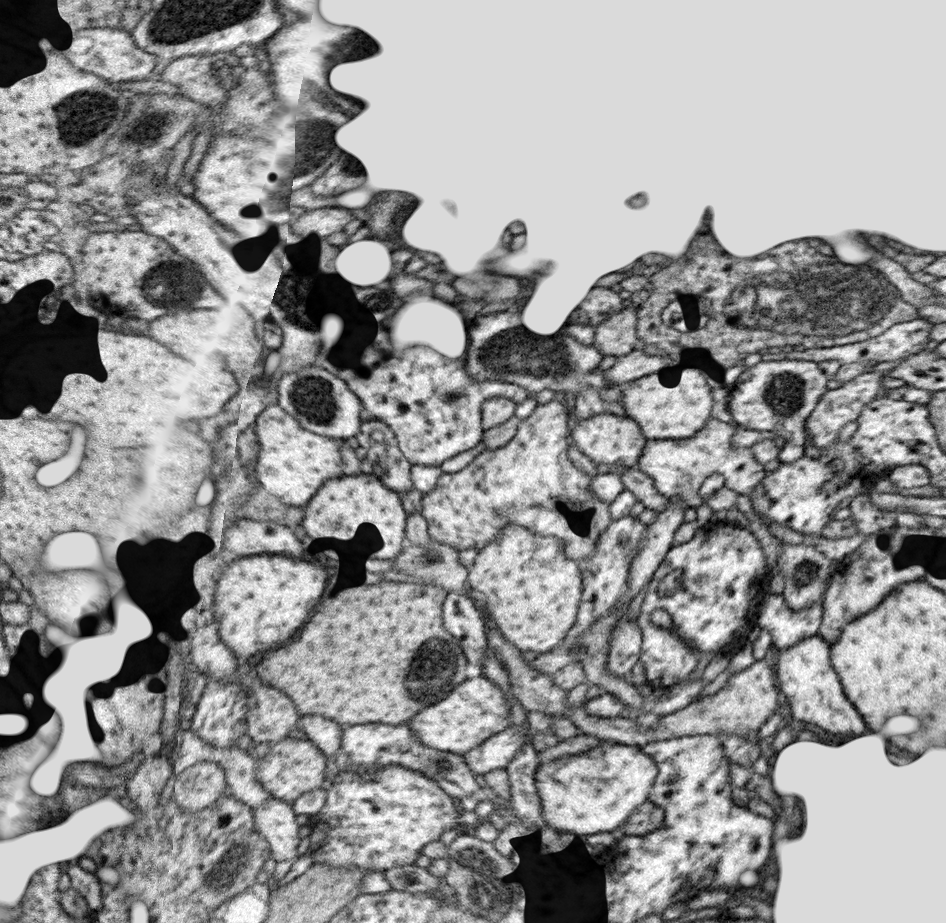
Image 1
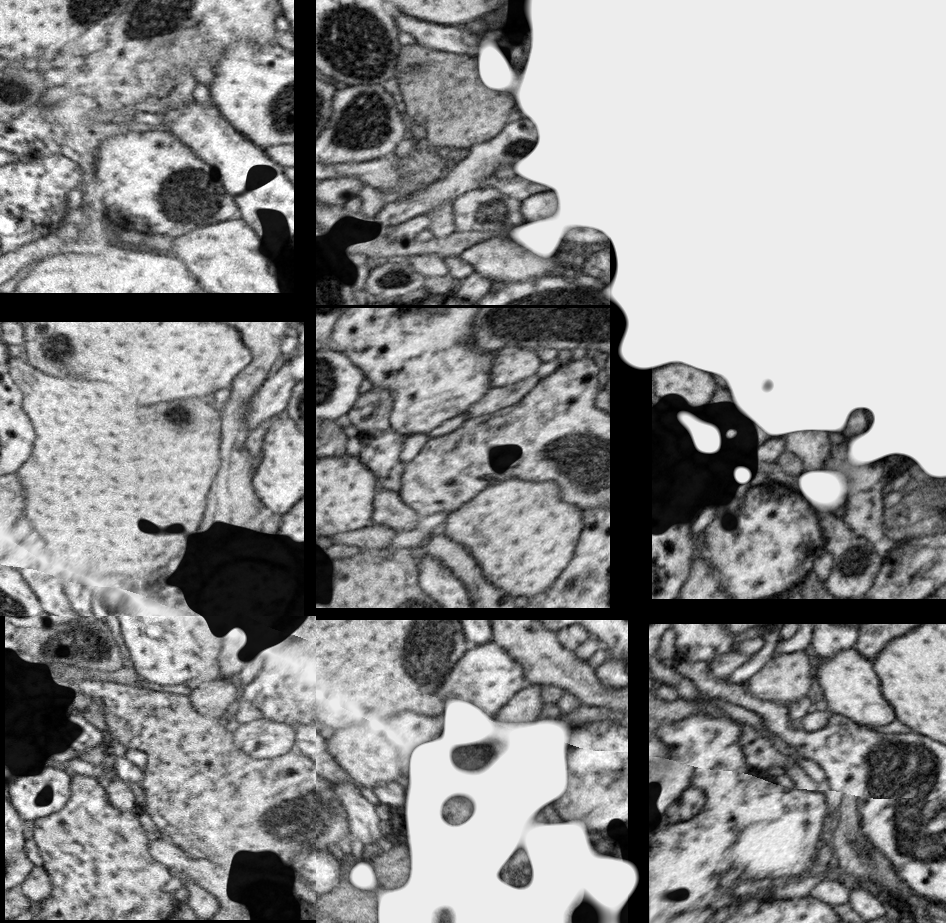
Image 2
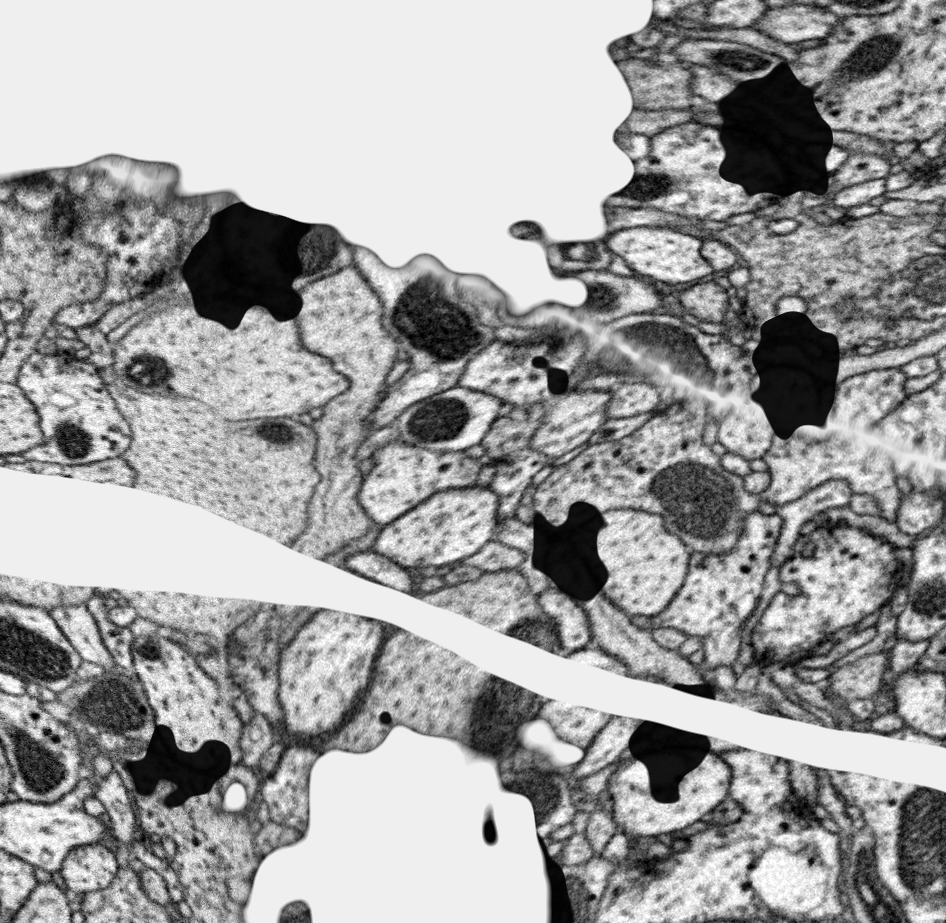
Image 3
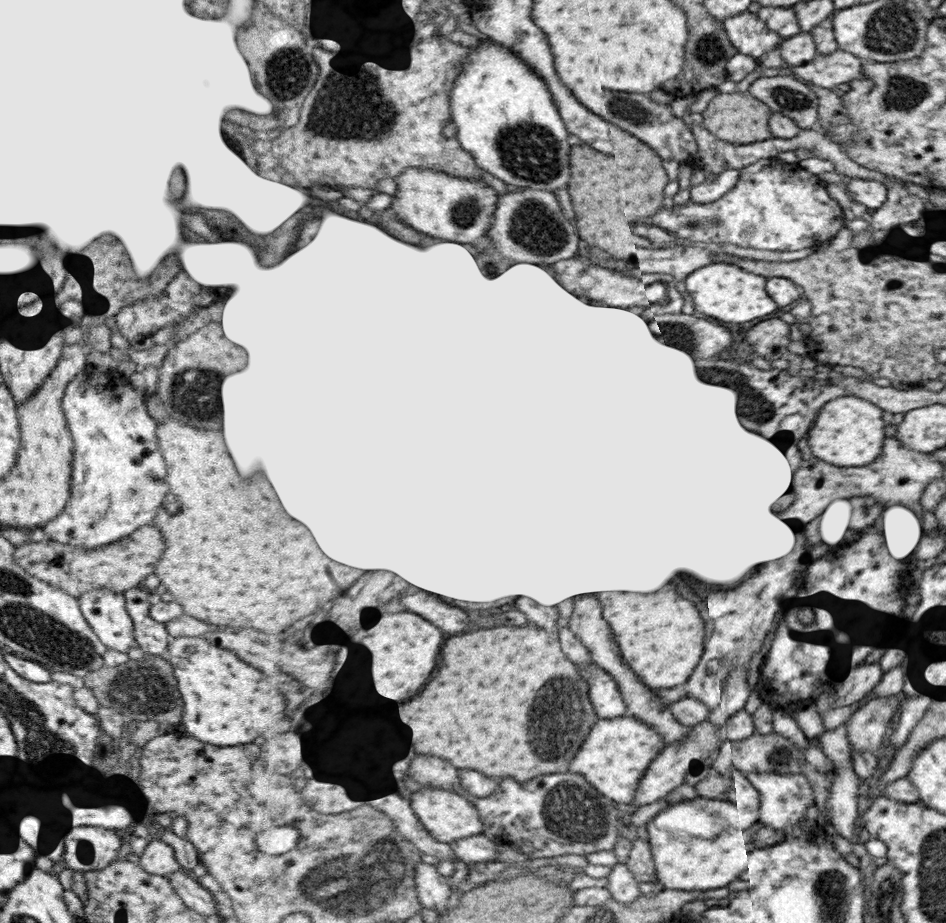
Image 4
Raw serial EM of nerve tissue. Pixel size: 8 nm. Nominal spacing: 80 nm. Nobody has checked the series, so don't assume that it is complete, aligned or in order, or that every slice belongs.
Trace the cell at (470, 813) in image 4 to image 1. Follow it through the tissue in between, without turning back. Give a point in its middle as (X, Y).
(294, 768)

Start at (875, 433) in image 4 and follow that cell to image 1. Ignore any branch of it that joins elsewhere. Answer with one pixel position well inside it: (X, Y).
(676, 403)

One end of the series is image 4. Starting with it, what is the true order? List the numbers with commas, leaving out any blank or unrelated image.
4, 3, 2, 1

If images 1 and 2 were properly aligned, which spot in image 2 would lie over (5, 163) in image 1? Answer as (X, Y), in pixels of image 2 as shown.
(13, 48)

